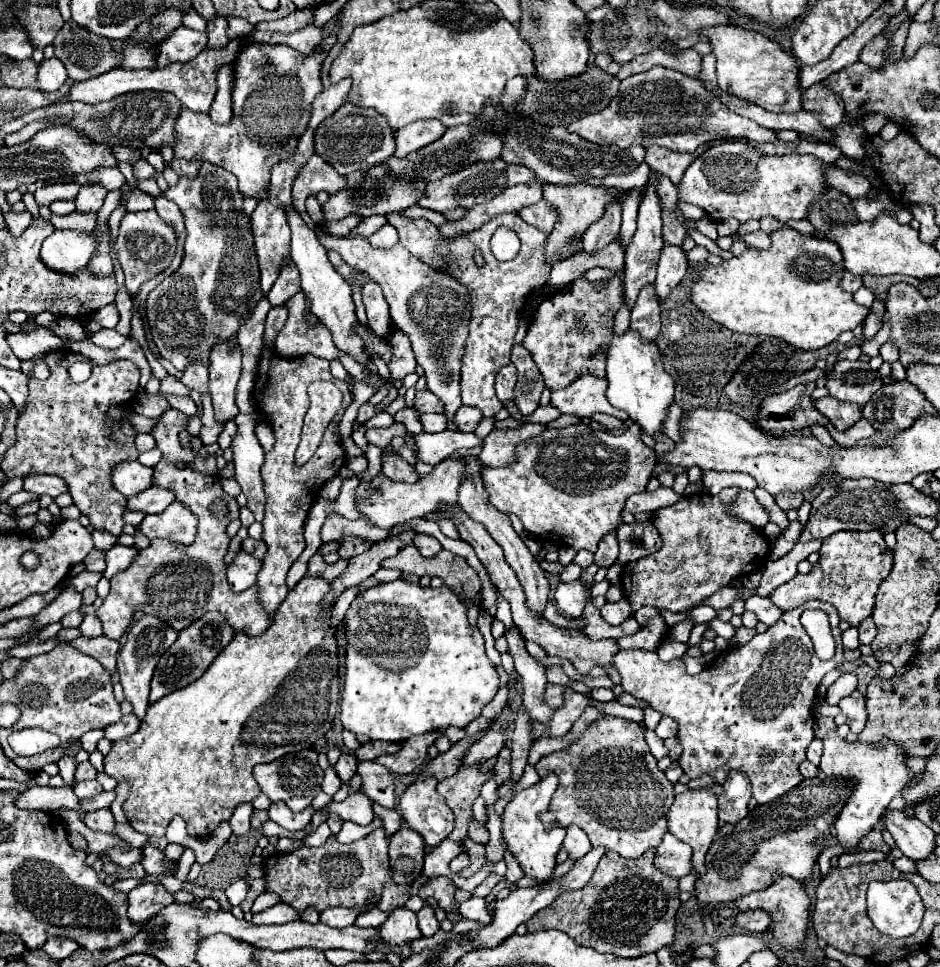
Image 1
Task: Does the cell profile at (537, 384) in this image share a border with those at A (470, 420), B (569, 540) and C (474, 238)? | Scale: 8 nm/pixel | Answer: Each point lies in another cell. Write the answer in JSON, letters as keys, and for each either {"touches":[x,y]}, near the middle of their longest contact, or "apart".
{"A":"apart","B":"apart","C":{"touches":[510,352]}}

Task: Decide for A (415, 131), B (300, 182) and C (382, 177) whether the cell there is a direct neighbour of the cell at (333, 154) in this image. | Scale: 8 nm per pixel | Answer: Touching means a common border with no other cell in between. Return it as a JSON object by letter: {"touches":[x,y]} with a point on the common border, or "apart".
{"A":{"touches":[394,142]},"B":{"touches":[329,164]},"C":{"touches":[364,168]}}

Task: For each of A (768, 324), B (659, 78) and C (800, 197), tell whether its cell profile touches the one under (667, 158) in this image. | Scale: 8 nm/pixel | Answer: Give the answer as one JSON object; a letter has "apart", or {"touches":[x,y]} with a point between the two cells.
{"A":"apart","B":{"touches":[671,149]},"C":{"touches":[686,168]}}

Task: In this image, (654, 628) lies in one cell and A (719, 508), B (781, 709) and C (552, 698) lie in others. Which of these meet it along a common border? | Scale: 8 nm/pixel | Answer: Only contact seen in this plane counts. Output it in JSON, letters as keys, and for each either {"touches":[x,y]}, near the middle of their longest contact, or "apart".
{"A":{"touches":[646,605]},"B":{"touches":[639,648]},"C":"apart"}

